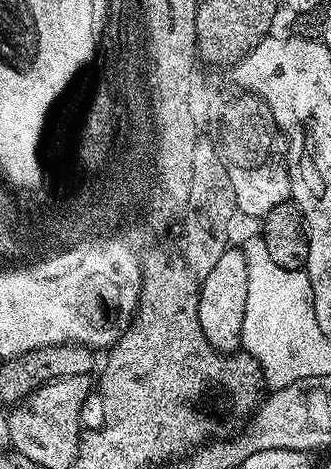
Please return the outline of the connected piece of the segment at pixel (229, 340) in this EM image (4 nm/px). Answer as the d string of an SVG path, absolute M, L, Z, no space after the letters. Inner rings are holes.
M229 247L213 266L213 271L202 274L197 303L197 319L201 319L201 331L214 349L234 353L243 344L245 323L245 299L249 299L249 269L242 248Z

